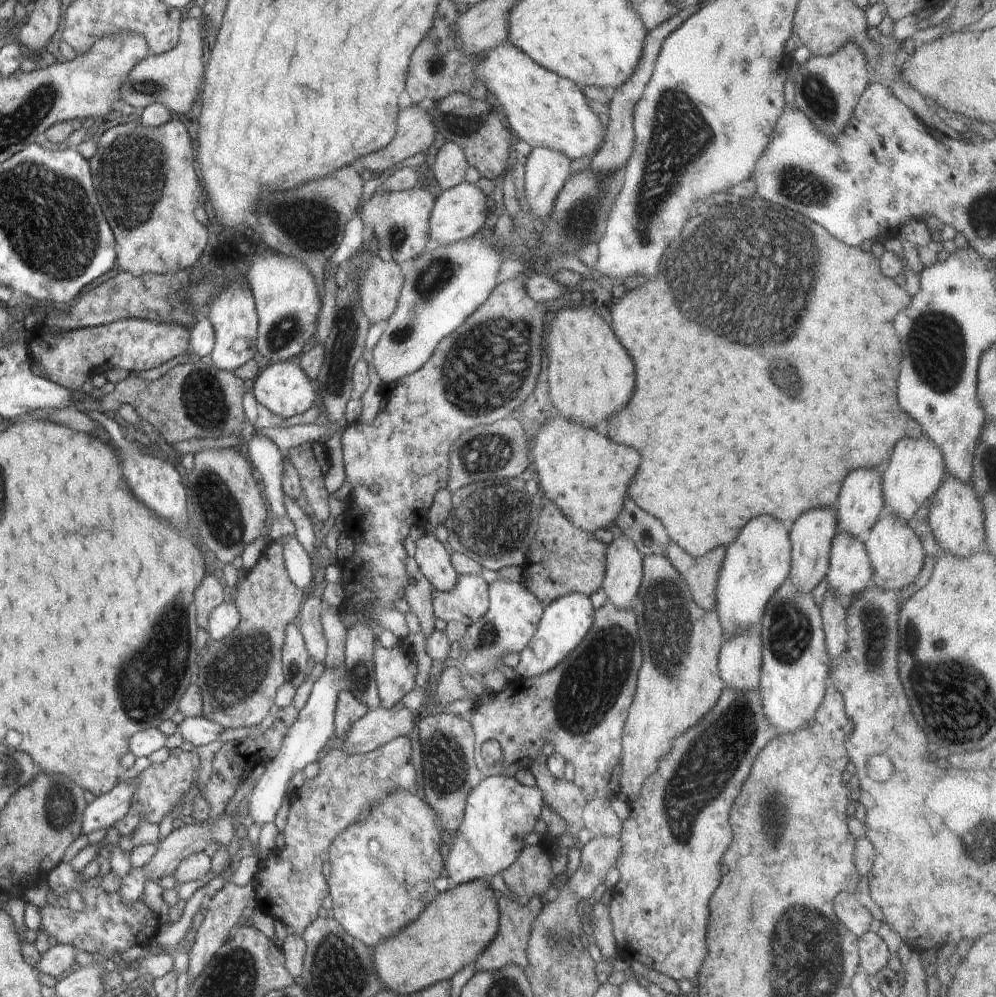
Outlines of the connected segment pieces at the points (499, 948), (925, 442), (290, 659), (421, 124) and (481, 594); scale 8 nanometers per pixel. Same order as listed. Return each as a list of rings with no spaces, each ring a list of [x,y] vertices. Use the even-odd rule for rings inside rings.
[[[498,894],[497,903],[499,910],[499,929],[492,942],[478,954],[475,962],[477,972],[480,970],[498,970],[498,968],[504,968],[504,966],[508,965],[516,965],[523,968],[530,964],[526,949],[530,940],[530,934],[534,930],[534,920],[542,912],[544,901],[539,898],[532,898],[532,902],[528,906],[520,906],[514,900]]]
[[[923,433],[920,438],[898,440],[891,452],[888,467],[882,473],[884,508],[881,514],[896,514],[898,518],[911,522],[922,502],[931,498],[945,480],[944,456],[942,450]]]
[[[297,622],[285,628],[285,641],[282,647],[282,674],[285,682],[298,688],[310,676],[312,662],[305,647],[305,640]]]
[[[427,100],[425,104],[417,104],[408,106],[408,108],[402,108],[399,111],[397,118],[396,134],[392,142],[388,146],[384,146],[379,151],[362,156],[355,164],[353,164],[360,172],[369,170],[371,172],[380,173],[386,169],[391,168],[393,165],[402,162],[403,160],[413,157],[416,154],[422,152],[427,153],[431,148],[432,142],[434,142],[434,134],[436,134],[436,128],[432,122],[432,116],[430,116],[430,107],[434,108],[435,102]]]
[[[458,575],[458,582],[450,592],[432,589],[432,609],[436,618],[445,622],[459,622],[470,626],[478,622],[489,607],[488,584],[480,575]]]

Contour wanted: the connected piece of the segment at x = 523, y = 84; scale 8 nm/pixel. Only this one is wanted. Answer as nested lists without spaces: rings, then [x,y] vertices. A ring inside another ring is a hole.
[[[508,40],[479,55],[482,60],[474,74],[484,82],[485,90],[494,94],[502,106],[507,125],[520,141],[527,142],[532,148],[556,150],[571,161],[594,155],[602,146],[604,126],[575,82],[542,68]]]

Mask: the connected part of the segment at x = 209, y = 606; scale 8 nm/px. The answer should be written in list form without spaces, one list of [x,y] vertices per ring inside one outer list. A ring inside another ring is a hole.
[[[207,573],[194,591],[196,604],[196,622],[202,630],[207,630],[212,610],[224,603],[225,590],[214,574]]]

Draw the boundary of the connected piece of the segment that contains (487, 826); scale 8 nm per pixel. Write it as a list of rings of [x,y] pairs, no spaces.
[[[489,776],[468,794],[462,824],[450,843],[445,873],[452,885],[491,878],[510,868],[527,844],[527,836],[541,818],[542,791],[520,784],[514,776]]]

